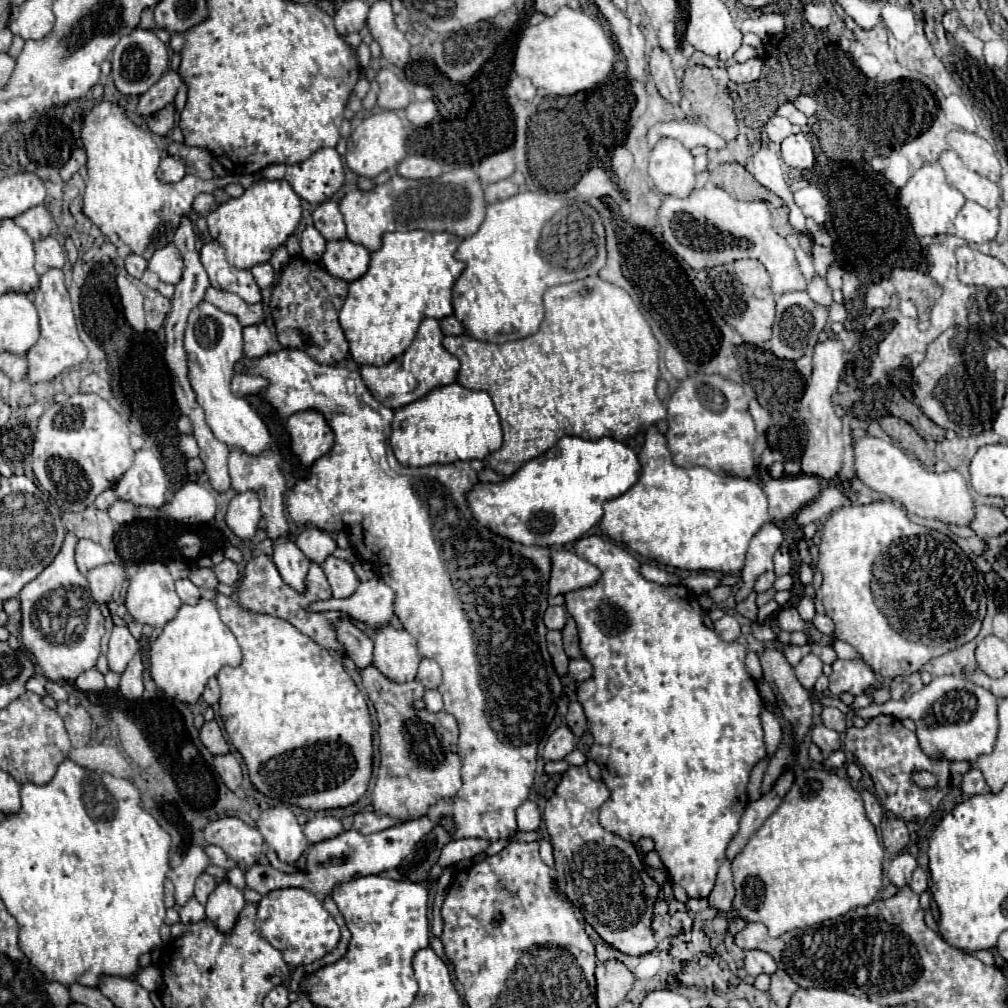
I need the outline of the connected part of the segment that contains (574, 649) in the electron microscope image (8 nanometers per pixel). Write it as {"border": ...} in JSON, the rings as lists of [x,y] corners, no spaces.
{"border":[[[568,617],[564,629],[562,629],[562,637],[564,637],[564,651],[570,659],[578,659],[582,657],[580,647],[578,647],[578,633],[576,633],[576,623],[572,617]]]}

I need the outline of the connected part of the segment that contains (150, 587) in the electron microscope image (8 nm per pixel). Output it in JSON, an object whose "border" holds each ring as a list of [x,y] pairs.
{"border":[[[144,563],[138,567],[136,575],[130,579],[130,585],[128,585],[128,593],[126,593],[126,607],[128,607],[128,613],[140,621],[140,623],[146,623],[150,627],[164,627],[180,609],[182,601],[180,597],[176,595],[176,589],[174,589],[174,579],[170,575],[170,571],[166,569],[164,563]]]}

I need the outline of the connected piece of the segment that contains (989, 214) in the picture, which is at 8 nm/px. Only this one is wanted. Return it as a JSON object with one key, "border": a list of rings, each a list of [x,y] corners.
{"border":[[[966,201],[966,205],[960,209],[956,219],[952,221],[952,229],[948,233],[940,234],[956,235],[970,243],[986,243],[986,241],[992,241],[996,237],[996,233],[998,233],[998,215],[974,201]]]}

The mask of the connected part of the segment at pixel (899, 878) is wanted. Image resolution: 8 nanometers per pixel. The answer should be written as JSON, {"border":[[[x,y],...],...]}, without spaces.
{"border":[[[902,851],[900,855],[896,855],[888,867],[888,879],[890,883],[894,883],[896,887],[904,887],[910,883],[912,879],[912,871],[916,869],[916,859],[908,853],[908,851]]]}

